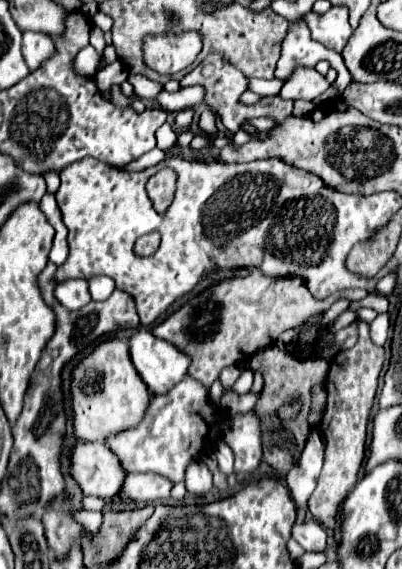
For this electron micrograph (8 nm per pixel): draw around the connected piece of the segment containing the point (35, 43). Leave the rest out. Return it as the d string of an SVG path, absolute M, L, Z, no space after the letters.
M23 32L23 58L31 70L37 70L45 60L49 60L55 54L53 38L47 38L47 34L39 32Z

